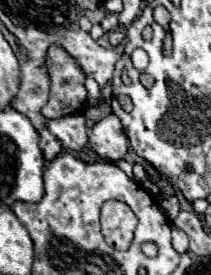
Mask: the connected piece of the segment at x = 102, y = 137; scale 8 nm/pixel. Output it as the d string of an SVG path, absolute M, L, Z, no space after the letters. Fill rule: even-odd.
M111 113L105 119L97 121L89 133L89 145L103 159L109 161L123 159L129 149L129 139L123 131L119 117Z

